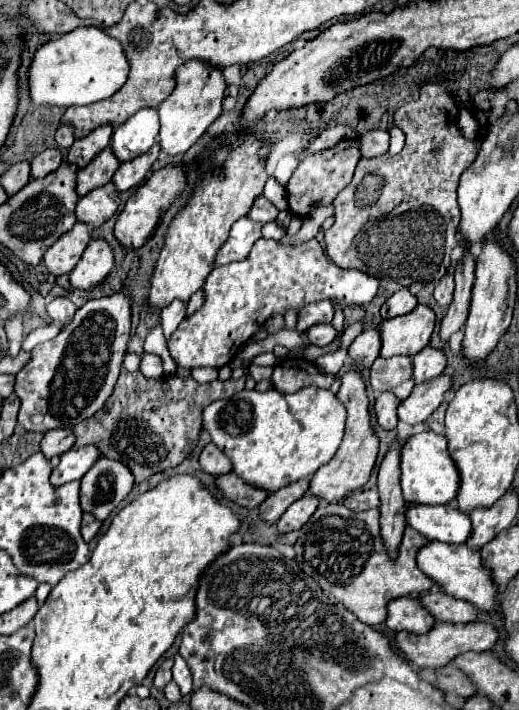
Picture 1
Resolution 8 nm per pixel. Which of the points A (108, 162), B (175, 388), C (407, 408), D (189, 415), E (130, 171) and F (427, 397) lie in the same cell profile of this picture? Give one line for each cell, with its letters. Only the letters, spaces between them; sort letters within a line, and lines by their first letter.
A
B D
C F
E

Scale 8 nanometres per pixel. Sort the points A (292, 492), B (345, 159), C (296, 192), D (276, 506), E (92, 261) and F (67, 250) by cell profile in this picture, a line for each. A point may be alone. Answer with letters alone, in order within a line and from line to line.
A D
B C
E
F

